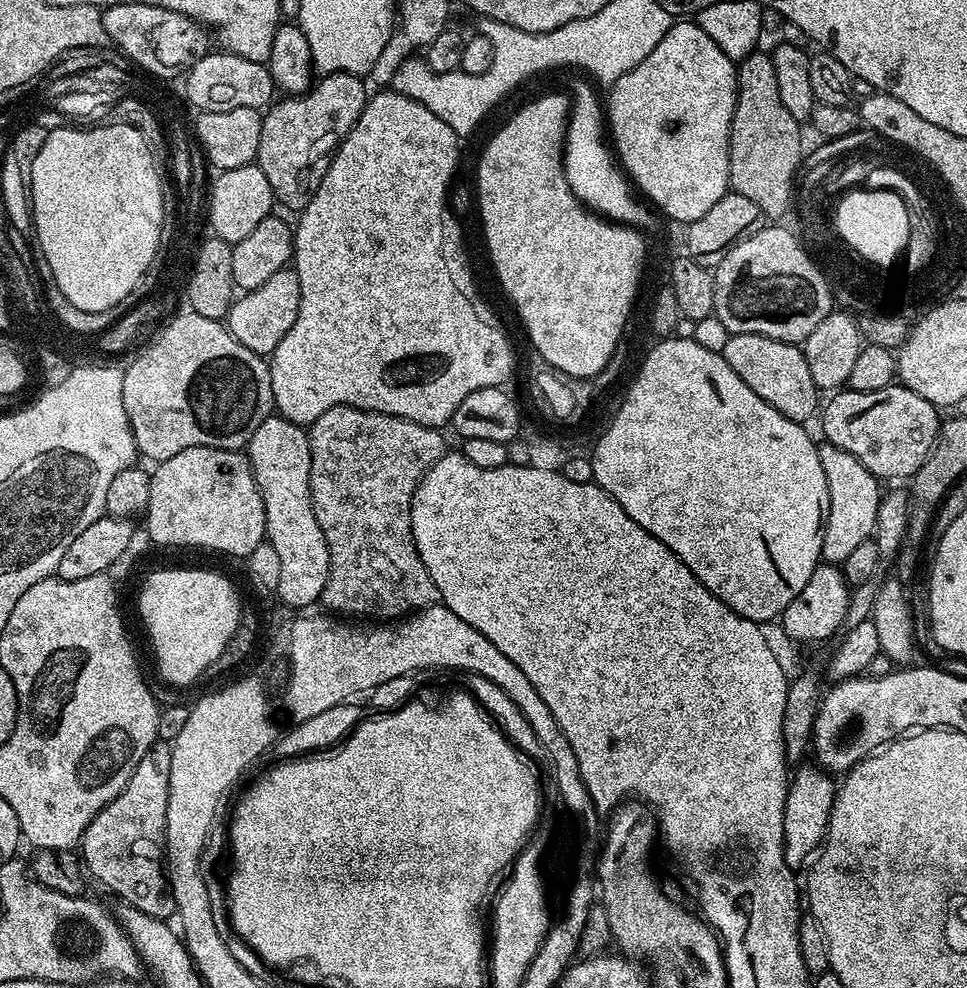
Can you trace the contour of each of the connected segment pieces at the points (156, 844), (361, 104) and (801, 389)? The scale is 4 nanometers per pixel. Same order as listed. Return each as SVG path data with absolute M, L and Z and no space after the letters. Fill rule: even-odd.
M157 742L134 766L130 782L86 826L79 842L87 875L105 884L116 896L124 899L129 908L142 910L158 920L167 921L175 913L176 903L168 887L164 831L166 830L166 806L170 798L170 754L167 743Z
M329 72L321 75L302 96L280 98L263 113L262 138L258 138L258 154L255 164L266 174L270 190L277 201L288 208L302 210L318 190L320 179L328 168L329 157L340 147L348 131L358 122L362 110L368 105L370 92L364 89L365 81L345 72Z
M732 334L729 335L722 355L724 361L730 366L730 370L734 370L734 374L738 374L738 378L742 378L742 382L746 382L746 386L750 386L750 390L754 390L754 394L758 394L758 398L762 398L767 404L774 406L774 410L778 410L786 418L797 422L808 422L812 415L812 419L817 415L818 389L814 378L810 378L810 366L806 366L803 351L797 345L758 334Z

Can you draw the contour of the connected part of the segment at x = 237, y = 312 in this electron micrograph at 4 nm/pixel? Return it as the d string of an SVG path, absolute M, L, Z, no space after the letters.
M295 267L283 268L278 270L278 274L266 278L262 286L249 288L233 299L226 317L227 330L254 355L271 357L278 342L282 342L282 338L286 338L286 333L290 331L290 326L294 326L294 318L298 318L298 302L302 302L302 286L298 286Z

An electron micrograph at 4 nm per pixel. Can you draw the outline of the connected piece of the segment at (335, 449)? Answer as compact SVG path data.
M334 406L322 414L307 429L310 442L310 498L314 506L314 518L318 518L318 526L322 526L322 534L326 538L326 546L330 550L330 566L326 586L319 598L321 605L325 604L327 611L332 614L344 614L340 612L353 612L356 618L400 618L405 614L419 612L425 608L431 608L437 603L438 597L434 578L426 574L426 566L422 566L422 558L416 549L414 534L412 533L412 495L416 493L416 487L428 472L435 460L442 458L446 451L444 445L444 432L438 428L427 428L418 422L403 420L401 416L391 416L381 412L367 412L354 406Z

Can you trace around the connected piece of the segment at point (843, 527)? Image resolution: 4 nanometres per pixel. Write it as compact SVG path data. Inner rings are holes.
M824 442L819 445L822 458L822 474L826 474L828 487L828 514L824 517L824 541L821 557L827 563L843 565L844 560L861 542L873 539L876 519L882 497L881 481L854 454L846 454L838 446Z

